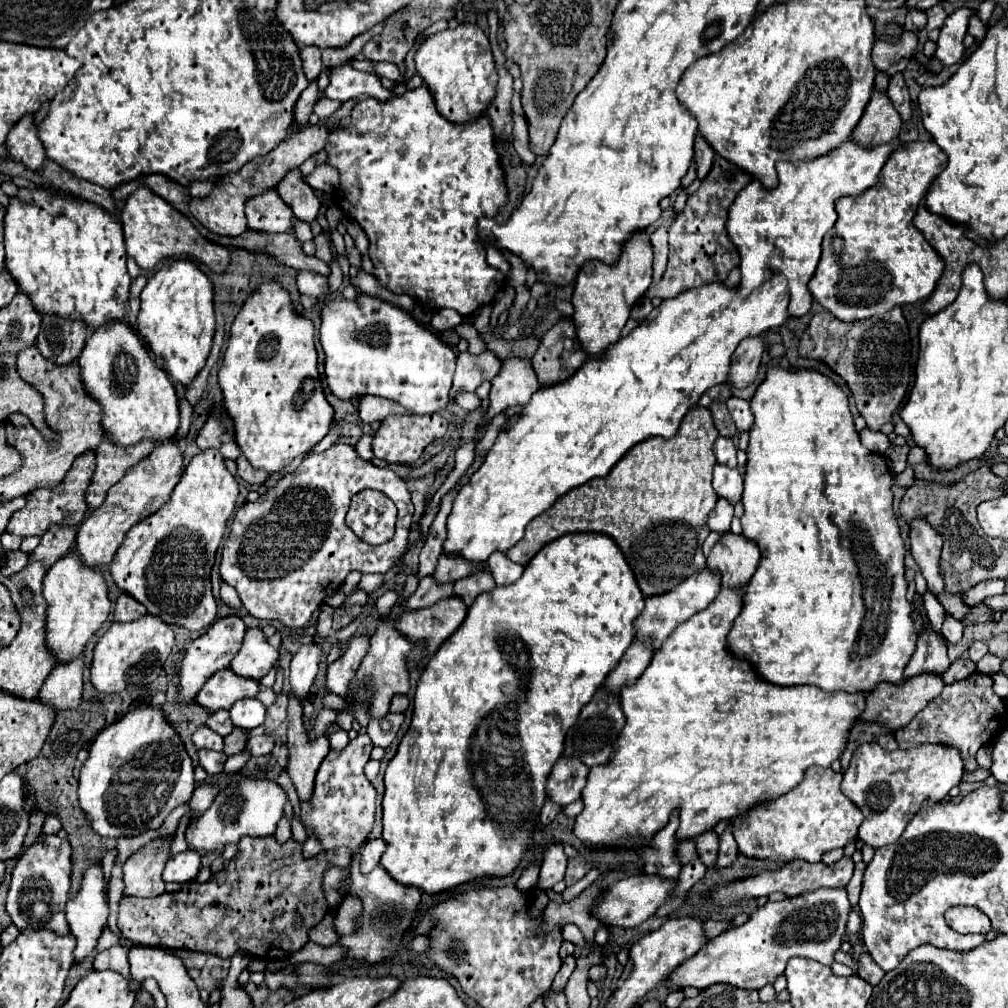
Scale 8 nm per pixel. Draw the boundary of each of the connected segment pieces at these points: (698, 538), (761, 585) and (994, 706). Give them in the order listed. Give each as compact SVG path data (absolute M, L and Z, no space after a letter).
M693 406L685 414L681 428L673 438L665 440L665 438L653 436L635 444L611 468L611 472L605 478L593 478L587 484L559 496L549 510L535 516L527 524L525 536L513 548L509 548L507 556L513 562L519 562L525 566L545 544L563 536L565 532L601 532L611 536L617 542L617 546L625 554L627 564L635 568L633 572L643 596L669 592L679 582L689 578L693 572L705 568L705 556L701 552L701 546L709 536L707 514L715 508L719 500L715 490L711 488L713 466L717 462L713 456L713 444L717 438L719 438L719 432L713 424L711 410L703 406Z
M773 366L765 374L765 380L759 384L751 398L751 412L755 416L755 422L749 430L751 440L747 448L747 466L745 466L745 492L743 492L743 536L757 540L761 548L761 562L757 566L757 572L745 586L745 598L743 598L743 610L735 618L735 624L729 632L729 648L735 652L735 656L743 656L745 660L751 660L755 668L759 668L759 674L765 680L771 680L779 686L795 686L795 684L811 684L819 686L825 692L837 692L837 690L863 690L871 692L879 682L903 682L903 668L907 660L911 658L911 652L915 650L915 628L909 618L911 606L905 598L907 594L907 582L905 582L905 544L899 532L899 522L893 510L893 492L891 482L893 476L889 472L887 462L879 454L869 452L855 430L853 416L849 410L849 400L845 392L823 372L811 370L811 368L781 368Z
M973 672L969 678L947 684L941 696L931 700L931 704L927 704L927 708L923 708L915 720L911 720L907 726L895 732L895 740L903 750L925 742L957 746L961 750L965 770L973 772L977 770L975 762L977 750L983 744L993 742L997 734L1005 730L1005 726L1007 726L1007 706L1005 700L993 692L993 676Z

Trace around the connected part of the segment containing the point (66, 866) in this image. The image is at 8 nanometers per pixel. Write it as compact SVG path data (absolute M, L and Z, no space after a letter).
M41 834L17 860L7 894L7 912L17 928L51 928L67 934L67 892L71 886L71 844L55 834Z

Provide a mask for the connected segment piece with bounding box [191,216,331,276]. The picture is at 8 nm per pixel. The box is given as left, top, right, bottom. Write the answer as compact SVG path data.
M191 216L191 222L211 242L217 242L217 244L223 244L223 246L231 244L231 246L253 250L253 252L269 252L269 254L275 254L279 258L279 262L283 262L285 266L293 266L297 270L317 272L317 274L323 274L323 276L331 274L329 266L323 260L319 260L317 256L307 256L301 250L301 244L291 234L287 234L287 232L267 234L267 232L257 232L257 230L247 228L241 236L231 238L231 236L219 236L219 234L203 228L193 216Z

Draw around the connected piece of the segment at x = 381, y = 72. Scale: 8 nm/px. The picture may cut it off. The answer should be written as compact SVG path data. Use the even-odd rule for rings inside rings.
M375 62L375 64L373 64L373 70L375 70L375 74L381 76L381 78L385 76L385 78L389 78L389 80L393 80L393 82L401 80L401 70L399 70L397 64L391 64L391 62Z

